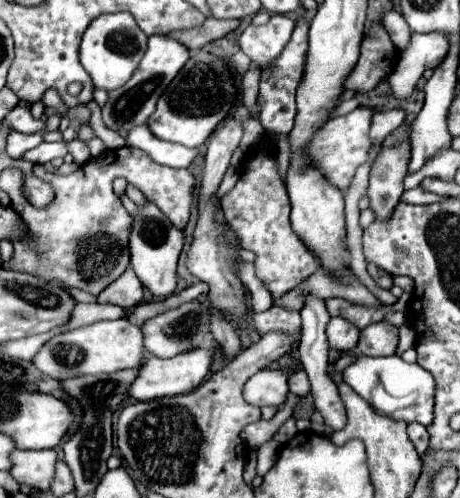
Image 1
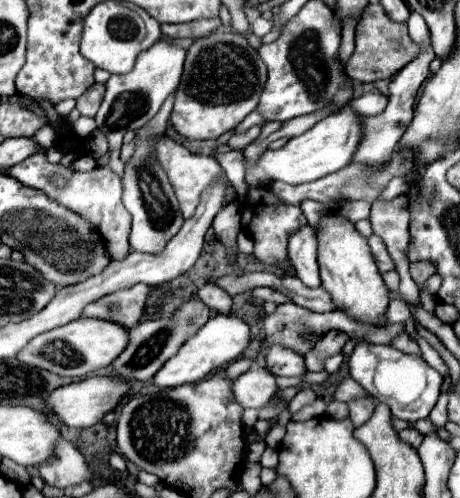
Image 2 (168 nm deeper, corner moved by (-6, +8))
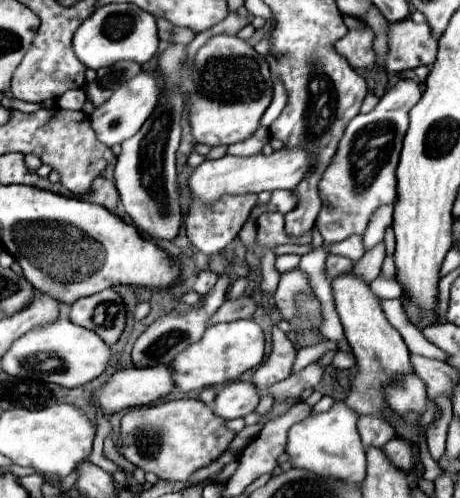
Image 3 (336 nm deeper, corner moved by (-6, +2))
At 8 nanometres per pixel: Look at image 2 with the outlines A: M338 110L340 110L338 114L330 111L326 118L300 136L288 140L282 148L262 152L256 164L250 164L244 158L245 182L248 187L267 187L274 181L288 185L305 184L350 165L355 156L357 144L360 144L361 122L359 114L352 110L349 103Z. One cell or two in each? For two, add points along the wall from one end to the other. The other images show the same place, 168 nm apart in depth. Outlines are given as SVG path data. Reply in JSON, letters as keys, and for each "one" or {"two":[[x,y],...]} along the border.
{"A":"one"}

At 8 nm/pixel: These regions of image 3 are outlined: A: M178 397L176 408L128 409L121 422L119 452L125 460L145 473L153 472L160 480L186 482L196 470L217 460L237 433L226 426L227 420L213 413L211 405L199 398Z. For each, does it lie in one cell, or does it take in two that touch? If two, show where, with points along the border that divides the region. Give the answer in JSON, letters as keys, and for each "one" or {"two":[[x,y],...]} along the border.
{"A":"one"}

